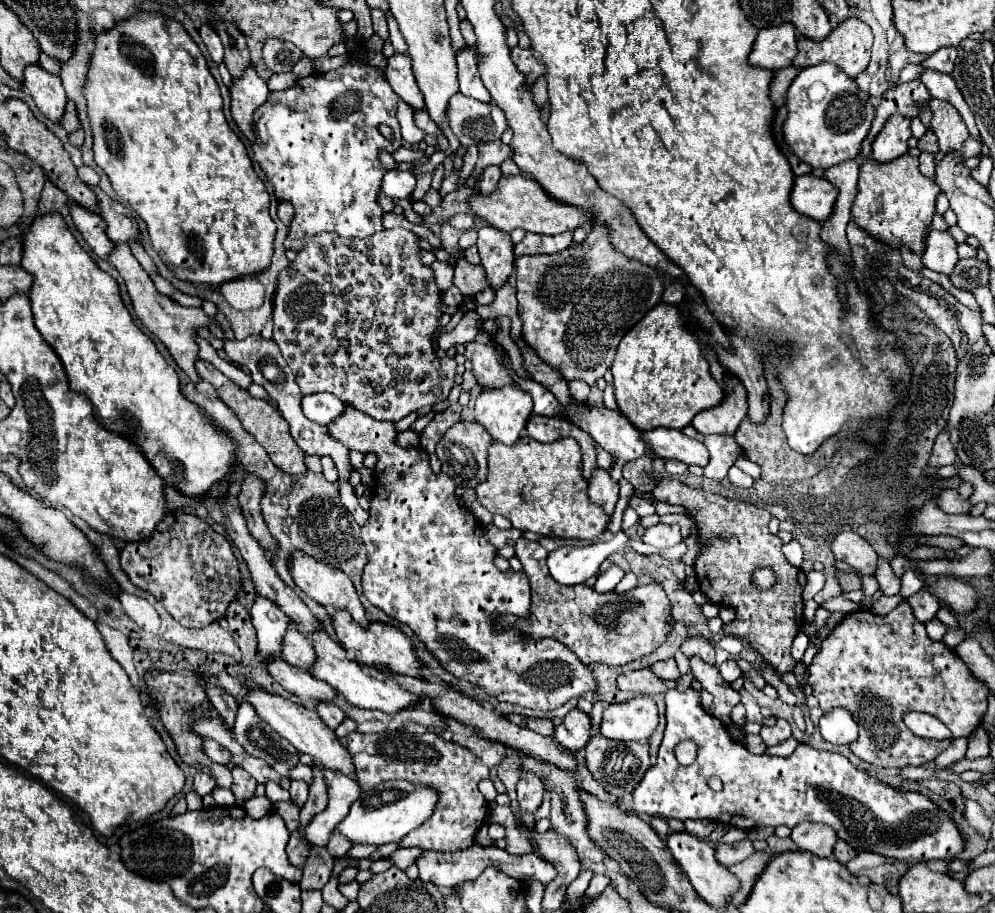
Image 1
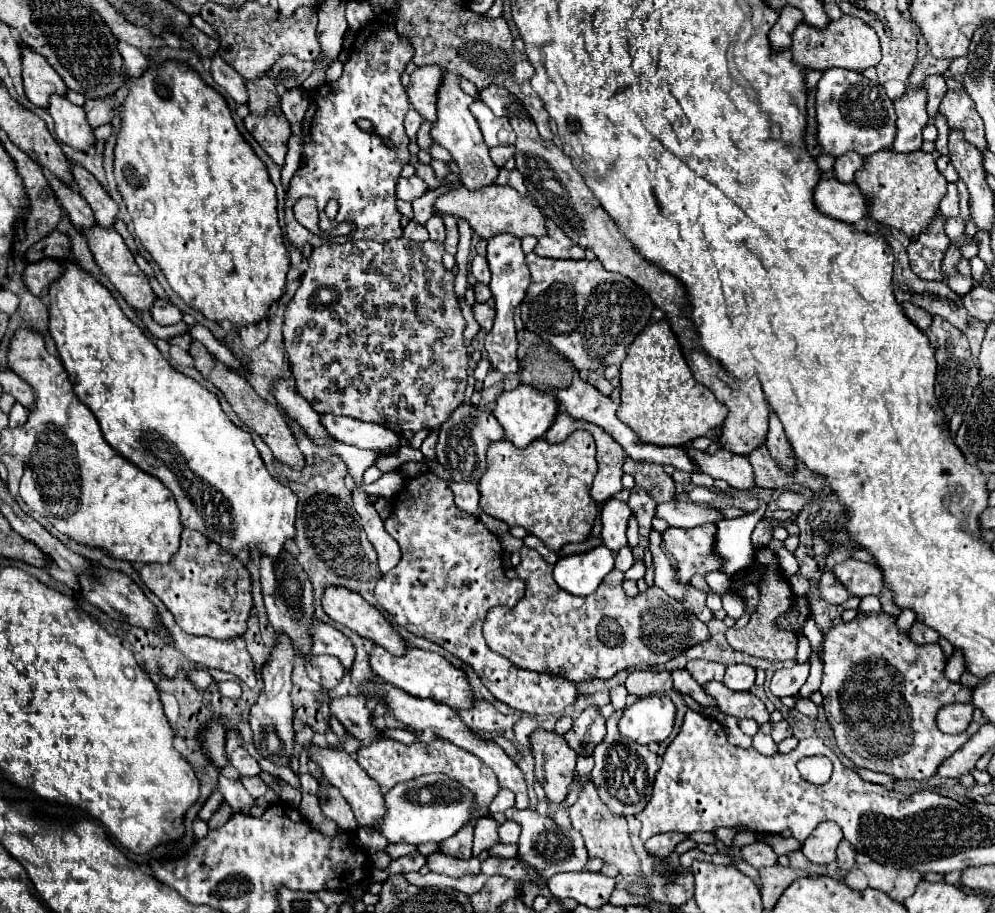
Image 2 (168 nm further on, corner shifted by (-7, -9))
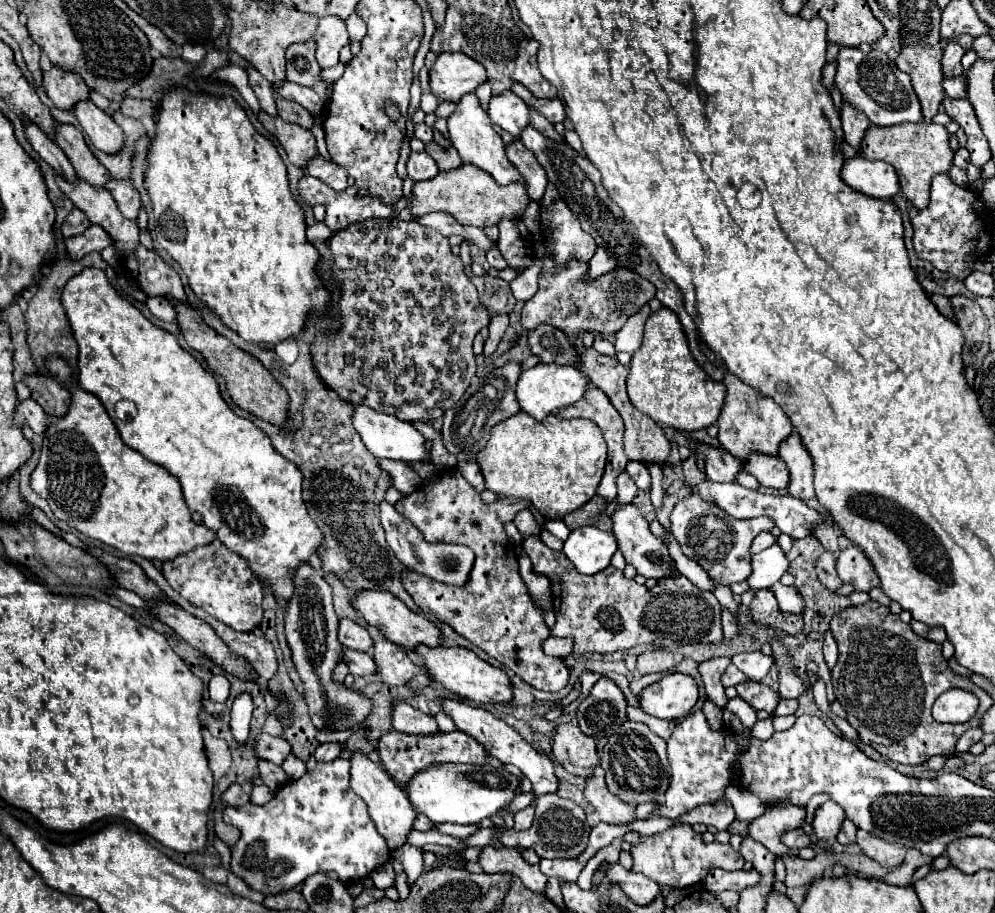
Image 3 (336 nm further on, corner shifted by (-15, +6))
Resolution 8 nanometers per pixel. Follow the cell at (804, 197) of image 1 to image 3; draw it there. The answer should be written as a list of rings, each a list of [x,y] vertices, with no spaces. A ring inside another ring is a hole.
[[[863,156],[851,158],[841,168],[843,182],[871,198],[893,198],[899,192],[899,180],[895,168],[887,162],[873,162]]]

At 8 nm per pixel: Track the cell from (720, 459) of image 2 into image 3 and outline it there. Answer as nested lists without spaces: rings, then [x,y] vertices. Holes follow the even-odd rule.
[[[751,456],[751,460],[743,464],[743,470],[767,488],[787,488],[789,484],[789,470],[779,456]]]

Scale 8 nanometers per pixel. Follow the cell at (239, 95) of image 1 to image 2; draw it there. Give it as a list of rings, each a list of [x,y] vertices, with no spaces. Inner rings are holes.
[[[249,113],[245,117],[245,127],[253,135],[253,139],[265,149],[265,153],[279,167],[283,167],[287,153],[287,139],[291,135],[289,121],[285,119],[285,115],[265,115],[263,119],[259,119],[257,115]]]

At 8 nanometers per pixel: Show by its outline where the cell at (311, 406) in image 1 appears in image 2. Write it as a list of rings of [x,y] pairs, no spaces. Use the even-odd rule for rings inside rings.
[[[321,415],[321,423],[333,439],[359,449],[363,447],[377,455],[395,453],[401,445],[401,437],[379,423],[367,423],[337,415]]]

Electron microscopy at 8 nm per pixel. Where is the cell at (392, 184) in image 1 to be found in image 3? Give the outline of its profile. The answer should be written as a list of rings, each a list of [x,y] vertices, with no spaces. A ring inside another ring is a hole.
[[[411,152],[409,160],[407,160],[407,174],[413,182],[423,182],[423,180],[431,180],[433,176],[439,174],[435,160],[425,154],[425,152]]]

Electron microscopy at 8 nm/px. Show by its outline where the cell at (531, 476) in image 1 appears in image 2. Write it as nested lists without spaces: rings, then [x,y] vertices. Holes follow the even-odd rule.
[[[573,431],[561,443],[547,443],[545,439],[537,439],[535,443],[527,445],[525,449],[515,449],[515,445],[507,439],[493,441],[487,447],[487,471],[479,479],[479,493],[481,493],[481,509],[505,521],[509,527],[521,525],[527,527],[535,537],[539,537],[547,549],[561,551],[565,543],[579,543],[595,525],[597,519],[597,503],[591,499],[589,489],[593,477],[597,473],[595,461],[595,441],[589,431]]]

